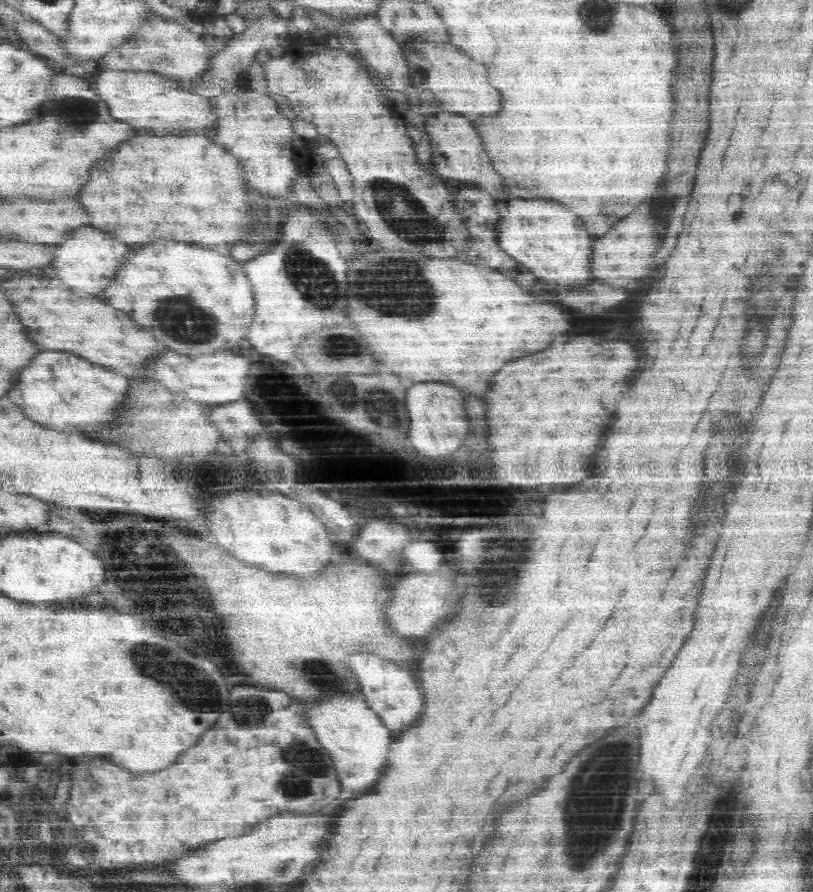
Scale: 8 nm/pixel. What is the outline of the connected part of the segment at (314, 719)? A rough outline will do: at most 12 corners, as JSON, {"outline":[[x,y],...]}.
{"outline":[[362,696],[328,698],[310,726],[342,788],[380,780],[390,728]]}

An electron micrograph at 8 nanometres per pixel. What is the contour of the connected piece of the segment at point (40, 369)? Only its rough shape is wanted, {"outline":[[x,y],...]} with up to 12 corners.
{"outline":[[62,350],[7,395],[30,420],[101,438],[124,376]]}

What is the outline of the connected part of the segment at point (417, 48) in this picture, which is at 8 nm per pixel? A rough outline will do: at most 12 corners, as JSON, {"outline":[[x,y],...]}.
{"outline":[[450,44],[404,47],[413,84],[448,112],[496,116],[502,94]]}

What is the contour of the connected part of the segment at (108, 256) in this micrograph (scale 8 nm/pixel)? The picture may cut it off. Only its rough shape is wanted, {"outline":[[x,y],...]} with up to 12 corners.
{"outline":[[98,228],[57,246],[53,275],[101,294],[132,252]]}

